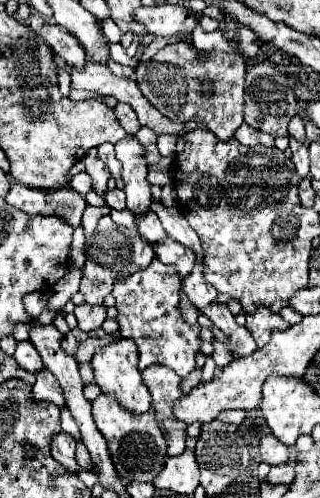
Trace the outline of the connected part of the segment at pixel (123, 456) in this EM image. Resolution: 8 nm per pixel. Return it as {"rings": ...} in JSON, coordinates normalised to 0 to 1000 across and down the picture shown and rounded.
{"rings":[[[313,789],[288,805],[288,833],[306,865],[338,890],[369,954],[394,966],[475,966],[481,954],[500,950],[506,926],[519,922],[519,882],[481,845],[481,821],[463,821],[456,829],[413,829],[388,821],[350,789]]]}

